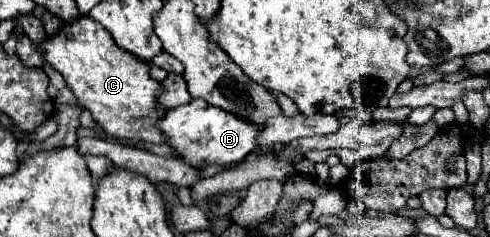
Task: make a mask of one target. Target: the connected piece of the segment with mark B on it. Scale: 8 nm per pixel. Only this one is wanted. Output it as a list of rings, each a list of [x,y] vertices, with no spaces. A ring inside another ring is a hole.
[[[192,99],[188,105],[170,109],[160,121],[160,129],[166,133],[172,149],[176,149],[188,165],[198,167],[200,163],[234,165],[242,161],[258,145],[264,125],[218,109],[204,99]]]

